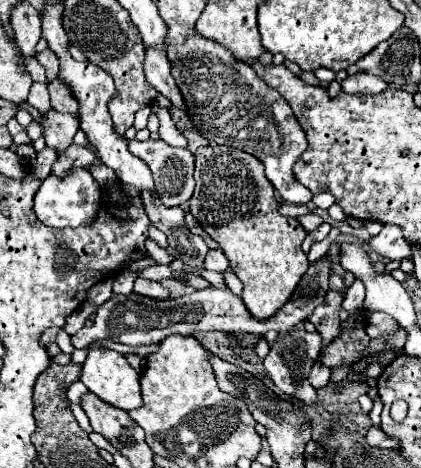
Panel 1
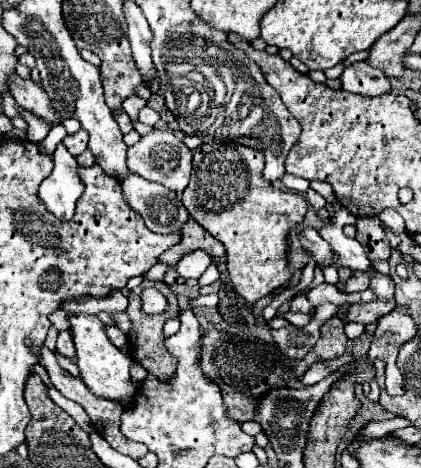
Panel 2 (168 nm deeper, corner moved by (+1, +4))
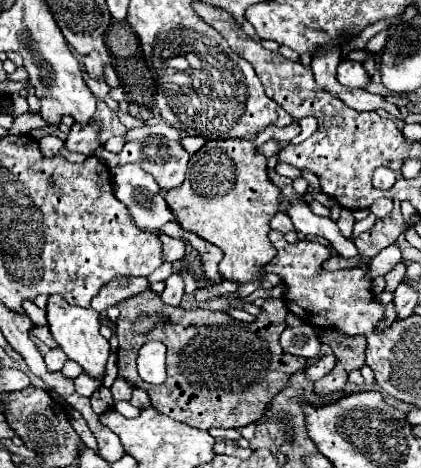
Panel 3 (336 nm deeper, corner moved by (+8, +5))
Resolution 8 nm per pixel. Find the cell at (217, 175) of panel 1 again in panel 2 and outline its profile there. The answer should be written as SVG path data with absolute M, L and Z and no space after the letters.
M203 143L193 153L193 173L187 189L181 197L189 215L215 239L219 239L227 249L227 269L233 289L247 301L255 303L263 295L275 291L277 287L291 281L293 273L289 269L289 237L299 229L307 203L301 195L285 193L275 189L263 179L263 153L251 147L235 143Z

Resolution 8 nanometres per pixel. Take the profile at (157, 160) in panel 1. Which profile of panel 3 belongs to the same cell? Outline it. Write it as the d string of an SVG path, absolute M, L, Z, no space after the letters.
M146 136L146 138L136 140L136 142L126 142L126 146L124 146L124 150L120 154L112 154L104 146L100 146L94 154L96 154L96 158L100 158L110 168L130 164L130 162L138 162L148 174L154 176L156 184L162 186L164 190L178 188L184 182L188 160L190 160L190 154L178 142L172 142L172 140L164 138L164 136Z

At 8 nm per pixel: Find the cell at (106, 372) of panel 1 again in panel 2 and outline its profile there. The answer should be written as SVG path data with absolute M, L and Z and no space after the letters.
M73 313L69 315L69 321L71 321L71 333L77 349L77 367L89 391L93 391L97 397L111 399L111 401L123 401L125 397L135 395L137 385L131 381L131 375L129 375L131 359L123 355L109 341L109 337L105 335L105 325L95 315L85 315L85 313Z

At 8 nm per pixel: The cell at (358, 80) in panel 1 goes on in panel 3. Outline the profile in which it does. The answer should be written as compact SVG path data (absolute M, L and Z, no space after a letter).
M342 60L338 70L336 70L336 80L342 86L348 88L366 88L370 84L366 70L362 68L360 62L350 62L350 60Z

